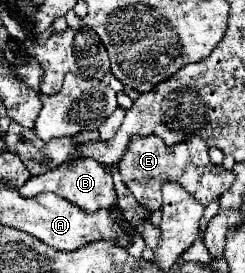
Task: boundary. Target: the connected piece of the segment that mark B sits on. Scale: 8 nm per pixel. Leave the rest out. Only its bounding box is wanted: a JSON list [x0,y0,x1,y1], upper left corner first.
[18,158,116,212]

